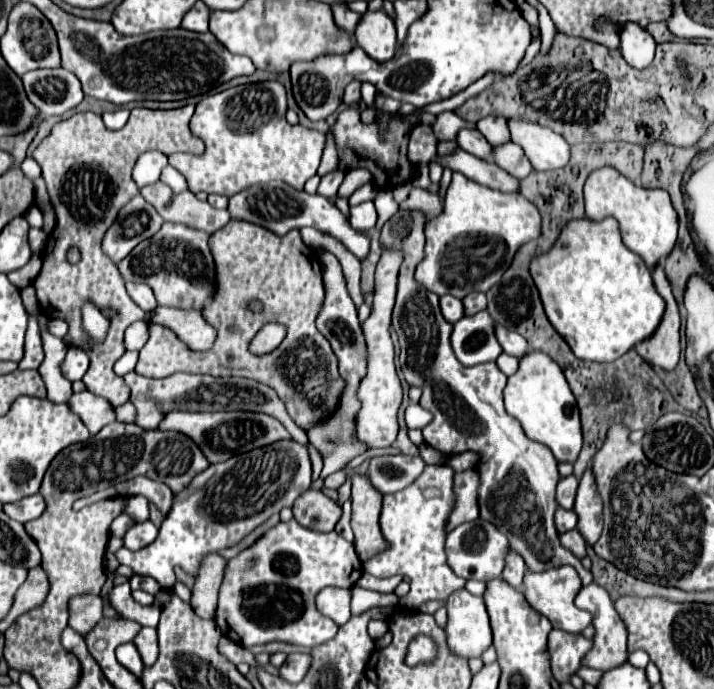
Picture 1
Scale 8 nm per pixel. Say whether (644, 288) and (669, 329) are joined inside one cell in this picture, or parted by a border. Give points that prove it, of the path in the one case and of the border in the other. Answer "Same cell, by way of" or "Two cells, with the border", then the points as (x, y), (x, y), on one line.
Two cells, with the border (635, 348), (641, 341), (646, 341), (649, 337), (654, 336), (665, 314), (666, 303), (655, 287), (652, 272)

